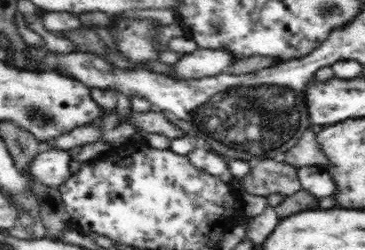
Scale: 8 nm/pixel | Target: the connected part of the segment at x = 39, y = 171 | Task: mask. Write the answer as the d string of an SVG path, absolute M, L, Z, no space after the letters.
M49 148L32 160L28 173L32 175L32 180L49 187L58 187L70 178L73 163L68 151Z

